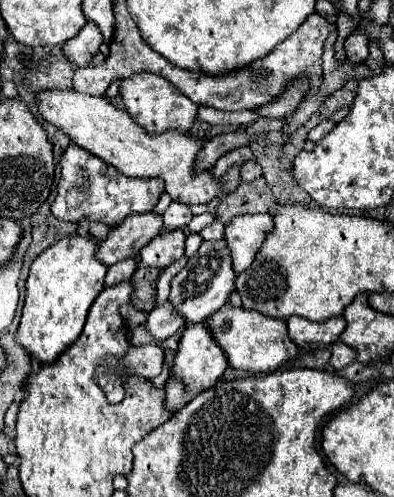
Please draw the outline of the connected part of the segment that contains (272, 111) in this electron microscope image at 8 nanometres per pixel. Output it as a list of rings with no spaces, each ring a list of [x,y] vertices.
[[[299,78],[295,84],[291,84],[285,94],[281,94],[275,102],[271,102],[269,106],[259,108],[259,116],[269,116],[269,118],[285,118],[291,110],[295,110],[299,106],[299,102],[303,100],[303,96],[309,90],[309,82],[305,78]]]

